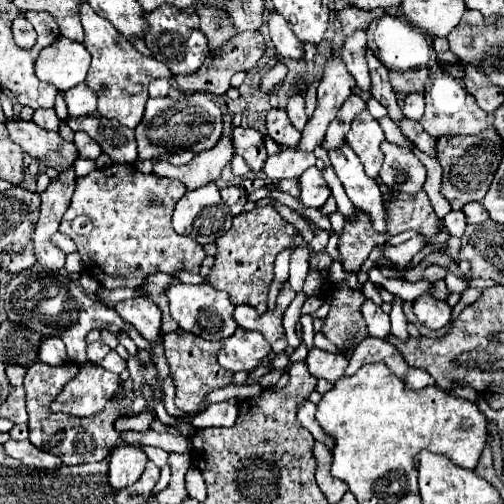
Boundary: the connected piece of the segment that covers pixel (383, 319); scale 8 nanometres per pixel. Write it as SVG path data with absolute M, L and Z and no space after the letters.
M366 300L362 306L362 314L368 324L370 336L382 338L382 340L386 340L390 336L390 318L388 318L388 314L382 312L380 306L376 306L372 300Z

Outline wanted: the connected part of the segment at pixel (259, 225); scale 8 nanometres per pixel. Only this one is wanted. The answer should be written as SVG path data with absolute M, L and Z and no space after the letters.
M254 208L250 212L242 212L234 216L232 228L218 238L216 264L208 276L208 282L216 290L224 290L230 296L232 304L248 304L254 306L260 314L266 312L266 296L268 286L274 278L274 258L278 252L290 248L296 230L282 220L282 216L270 208Z

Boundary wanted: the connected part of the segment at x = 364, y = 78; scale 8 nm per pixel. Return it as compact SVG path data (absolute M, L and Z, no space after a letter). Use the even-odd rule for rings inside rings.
M360 30L346 38L342 46L342 60L350 70L350 74L356 78L356 84L362 90L370 90L370 74L368 74L364 52L366 52L366 32Z

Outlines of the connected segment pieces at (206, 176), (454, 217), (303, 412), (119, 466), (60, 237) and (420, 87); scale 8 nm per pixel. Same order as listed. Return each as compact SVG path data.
M224 116L224 136L208 152L196 154L190 160L190 164L178 168L174 164L168 164L166 160L156 160L154 174L166 178L178 178L180 182L186 184L188 190L194 190L194 186L204 186L206 182L216 180L226 164L231 162L234 154L233 145L230 144L230 130L232 130L230 120L232 116Z
M460 210L460 212L450 212L450 214L446 214L446 218L442 220L444 222L444 226L446 226L446 230L452 234L452 236L462 236L464 234L464 228L466 228L466 220L464 220L464 212Z
M304 402L304 404L300 406L300 410L298 410L298 420L302 422L302 426L306 426L306 430L310 430L310 434L312 434L318 442L322 442L328 450L334 450L334 438L320 428L320 424L318 424L318 420L316 420L314 414L316 414L316 404Z
M120 444L110 452L108 462L110 462L110 472L108 472L110 484L116 490L120 490L120 488L126 488L138 482L148 460L140 448Z
M56 232L56 234L54 234L54 238L52 238L52 242L54 242L62 252L66 252L66 254L76 252L76 244L74 244L74 240L72 240L70 236L62 234L62 232Z
M428 68L408 70L408 72L390 72L390 84L394 86L396 92L424 94L424 86L426 86L428 76L430 76Z

